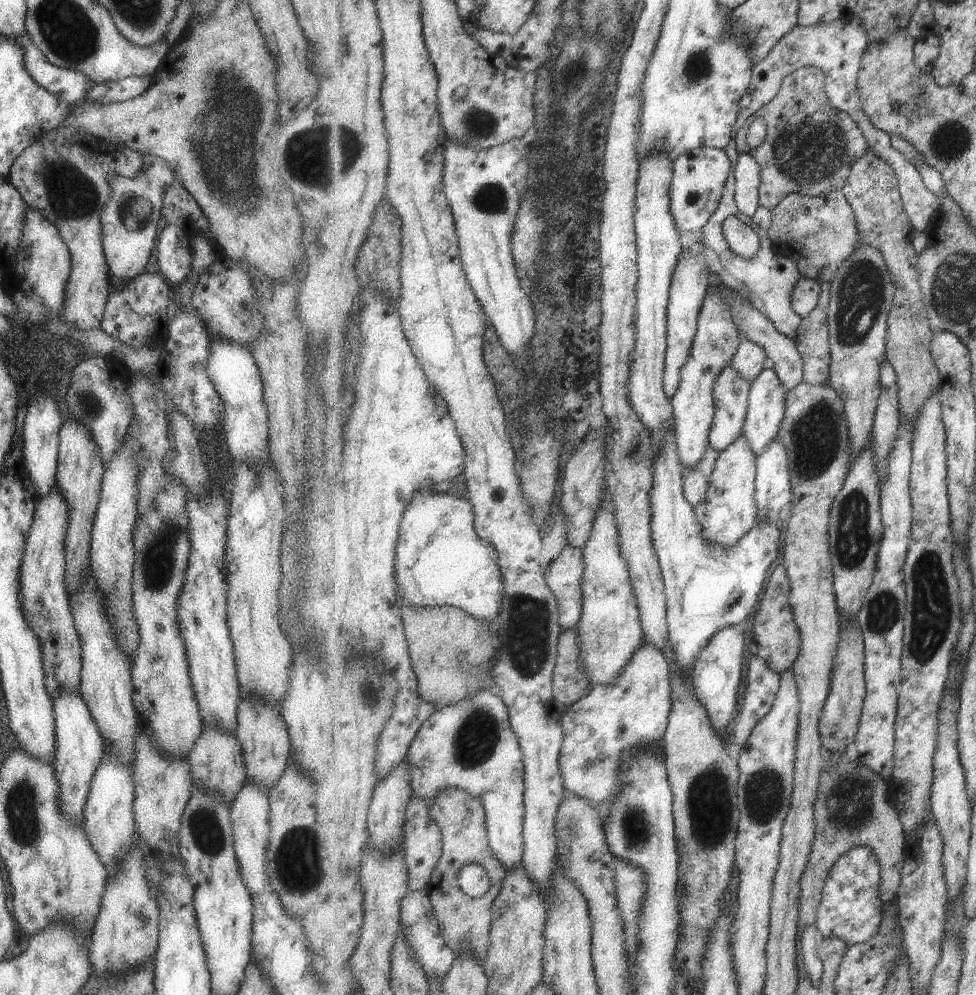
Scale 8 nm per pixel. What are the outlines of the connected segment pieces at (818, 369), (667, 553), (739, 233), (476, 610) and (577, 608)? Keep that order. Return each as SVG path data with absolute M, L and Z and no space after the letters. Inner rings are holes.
M821 283L817 308L802 318L794 341L804 361L804 382L809 385L829 383L832 349L828 330L828 307L831 300L831 283Z
M675 432L661 444L661 454L654 462L652 491L652 534L659 558L668 602L669 644L681 676L692 678L697 660L717 632L739 626L757 606L771 564L779 556L781 532L771 522L760 522L737 548L713 546L704 538L704 529L693 506L684 496L684 468L677 454Z
M730 217L724 224L724 232L729 247L737 256L751 260L760 252L761 242L757 232L739 218Z
M433 485L417 492L401 522L396 547L399 596L419 608L448 605L464 609L479 620L497 620L505 597L499 554L493 544L477 535L472 502L447 493L437 494Z
M565 546L563 551L547 566L545 570L548 586L556 594L558 605L560 606L560 626L564 630L577 629L581 618L584 615L584 592L582 586L585 580L585 560L581 548L575 546Z

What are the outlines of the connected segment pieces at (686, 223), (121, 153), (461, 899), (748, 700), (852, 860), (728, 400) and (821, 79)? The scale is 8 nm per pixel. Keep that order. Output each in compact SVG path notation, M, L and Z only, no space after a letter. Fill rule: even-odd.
M697 148L685 152L674 162L672 183L672 212L681 232L700 234L715 214L723 199L723 190L731 174L731 162L725 149Z
M61 126L50 132L41 134L20 156L11 164L6 181L12 185L28 208L37 210L49 224L57 230L60 238L70 255L71 272L65 286L65 300L63 308L58 318L65 324L74 328L99 327L103 308L108 296L109 288L112 286L109 268L105 261L105 252L101 237L101 212L103 206L107 204L111 196L109 180L113 176L123 176L123 178L133 178L141 172L143 168L143 156L127 148L125 144L119 142L109 142L105 138L99 138L95 134L75 130L73 126Z
M449 788L441 792L431 808L432 818L440 825L444 840L444 855L437 864L433 874L431 886L427 890L432 901L437 920L444 930L445 940L453 952L459 954L461 950L473 950L477 960L484 961L489 951L489 936L492 932L493 906L497 896L500 896L501 886L508 872L505 864L493 852L489 843L488 826L483 802L473 798L467 792L457 788ZM479 864L487 870L491 880L491 887L485 896L472 898L462 892L459 886L459 874L465 866Z
M752 656L749 659L747 664L747 683L745 686L746 695L734 722L734 724L737 724L737 728L735 728L733 734L730 734L731 736L728 736L728 739L725 738L725 742L726 740L731 740L731 743L735 742L736 745L745 746L747 740L751 738L755 726L773 710L777 694L780 690L780 674L773 672L769 666L760 657Z
M853 848L841 856L824 887L816 925L818 931L826 938L837 936L845 940L849 947L872 940L880 931L886 909L879 896L879 884L881 866L871 848Z
M729 364L717 378L716 416L710 436L711 448L724 452L744 435L752 386Z
M801 68L793 75L785 78L779 95L761 108L756 117L763 118L768 124L766 142L759 148L751 148L748 136L745 140L737 140L740 154L751 154L761 166L760 205L773 211L791 192L808 196L822 196L842 190L852 175L852 167L870 150L868 140L856 124L854 118L847 112L837 109L829 101L826 93L826 76L821 68Z

